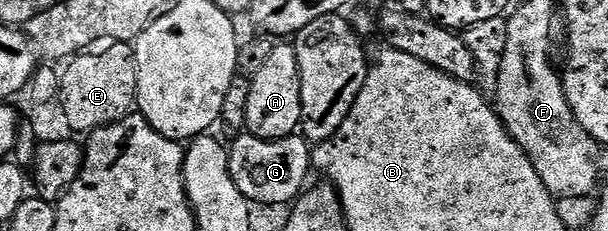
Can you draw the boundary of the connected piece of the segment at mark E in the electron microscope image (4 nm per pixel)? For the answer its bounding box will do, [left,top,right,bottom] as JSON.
[59,43,139,135]

